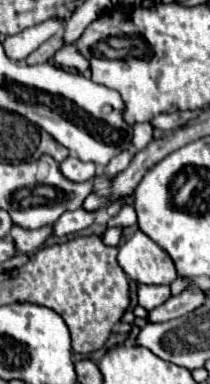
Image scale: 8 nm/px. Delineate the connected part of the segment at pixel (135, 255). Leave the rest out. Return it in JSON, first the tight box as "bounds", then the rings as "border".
{"bounds":[117,231,177,285],"border":[[[143,231],[121,245],[117,261],[137,285],[171,285],[177,279],[173,259]]]}

